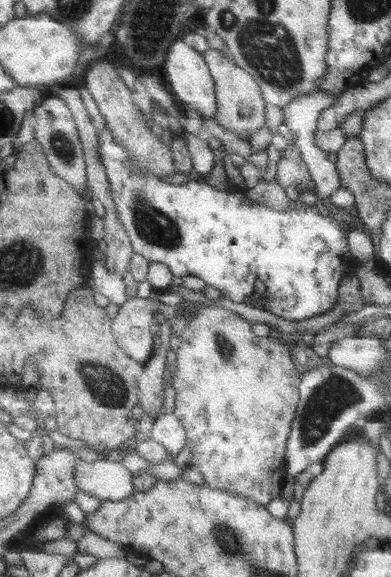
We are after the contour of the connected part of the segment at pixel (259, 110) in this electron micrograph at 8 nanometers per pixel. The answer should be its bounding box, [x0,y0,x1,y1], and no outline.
[204,49,268,137]

